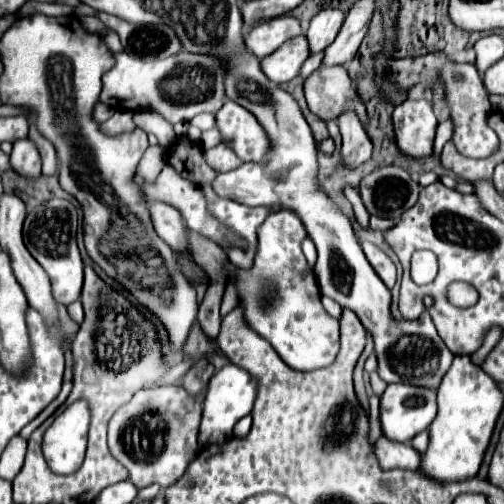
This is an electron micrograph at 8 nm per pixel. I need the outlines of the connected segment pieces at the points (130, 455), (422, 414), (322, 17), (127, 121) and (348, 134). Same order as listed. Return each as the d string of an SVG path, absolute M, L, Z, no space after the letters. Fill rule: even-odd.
M165 385L157 389L137 391L133 399L121 407L109 421L111 455L129 471L129 479L137 489L159 483L163 489L173 485L197 453L197 433L201 421L203 393L191 397L181 385Z
M391 383L381 395L381 431L389 441L411 441L419 431L425 431L437 413L437 397L433 389Z
M323 9L319 11L307 29L307 41L311 47L311 55L323 51L327 45L333 43L337 37L341 25L343 25L345 13L341 9Z
M123 109L123 111L115 111L113 117L109 117L105 123L101 123L101 131L105 131L107 135L117 135L123 131L133 131L135 123L133 123L133 113Z
M343 113L339 119L339 129L341 129L341 157L343 157L343 167L355 169L363 165L373 151L371 139L367 137L359 117L355 113Z

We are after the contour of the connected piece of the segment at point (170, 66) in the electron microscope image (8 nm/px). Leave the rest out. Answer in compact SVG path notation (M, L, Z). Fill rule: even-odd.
M181 51L167 59L157 57L133 59L127 53L117 53L115 59L117 59L115 67L103 75L103 91L101 91L101 101L111 107L115 107L113 99L117 99L123 107L133 99L133 111L135 109L157 111L175 125L179 121L191 121L195 115L203 111L215 113L223 105L225 67L215 57ZM209 73L211 73L211 87L209 87Z

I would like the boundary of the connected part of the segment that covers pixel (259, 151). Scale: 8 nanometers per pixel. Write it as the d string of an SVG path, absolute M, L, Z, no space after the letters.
M227 101L215 119L219 119L217 129L223 135L223 143L235 149L241 161L263 163L271 141L251 111L233 101Z

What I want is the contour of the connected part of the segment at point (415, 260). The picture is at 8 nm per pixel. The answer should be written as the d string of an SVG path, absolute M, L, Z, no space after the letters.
M415 251L411 257L411 279L417 285L427 285L437 275L437 259L431 251Z

